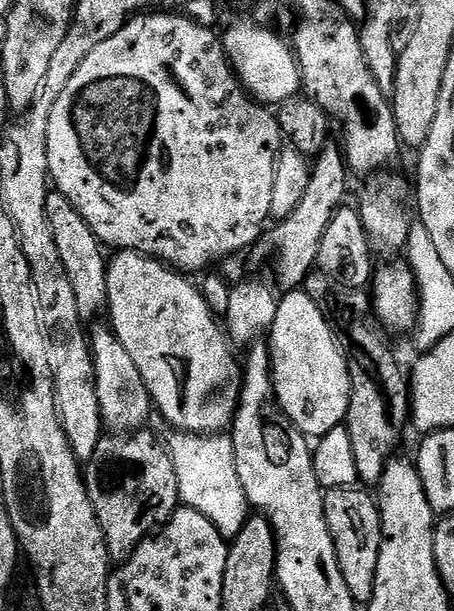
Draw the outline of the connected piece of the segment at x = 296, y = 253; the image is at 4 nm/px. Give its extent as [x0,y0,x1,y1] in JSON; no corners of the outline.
[251,145,348,289]

